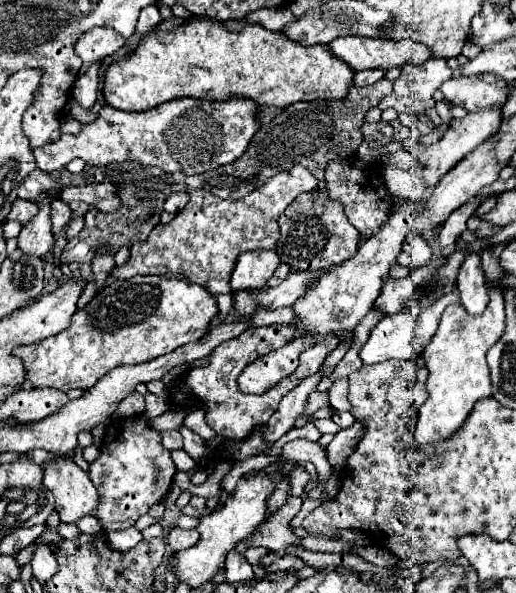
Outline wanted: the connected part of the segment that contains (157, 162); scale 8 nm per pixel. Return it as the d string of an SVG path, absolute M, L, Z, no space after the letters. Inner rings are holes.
M184 97L140 113L116 111L114 107L104 105L98 119L84 125L80 135L62 135L58 141L34 149L34 157L36 165L46 173L62 171L76 157L84 159L88 165L138 161L146 167L160 167L166 173L206 173L216 169L216 165L222 167L242 157L250 145L250 139L260 127L258 113L260 109L256 101L240 97L226 101L198 101Z

